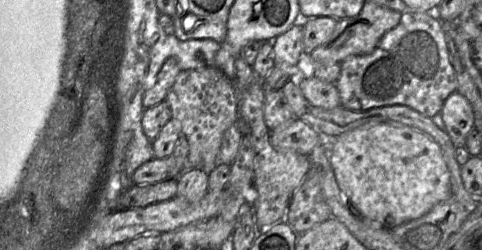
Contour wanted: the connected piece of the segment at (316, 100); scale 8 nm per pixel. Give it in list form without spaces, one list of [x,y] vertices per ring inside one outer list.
[[[297,75],[296,79],[302,94],[313,106],[331,110],[341,104],[335,83],[322,82],[313,76]]]

